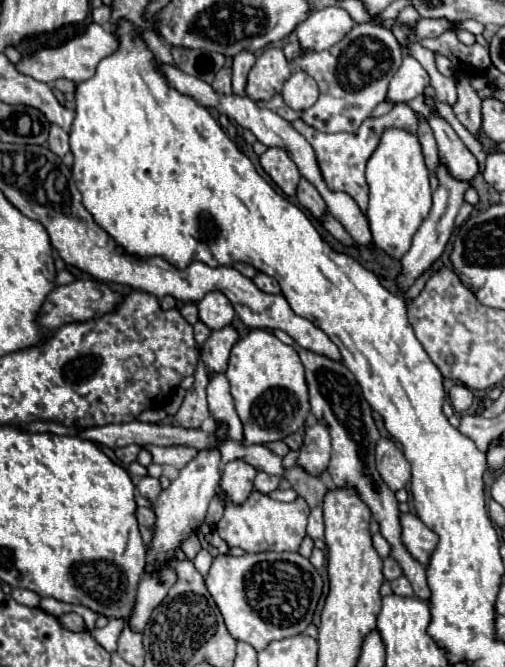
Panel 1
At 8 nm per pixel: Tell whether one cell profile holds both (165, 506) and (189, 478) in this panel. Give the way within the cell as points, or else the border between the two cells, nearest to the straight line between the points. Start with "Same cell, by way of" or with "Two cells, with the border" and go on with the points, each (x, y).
Same cell, by way of (178, 493)

